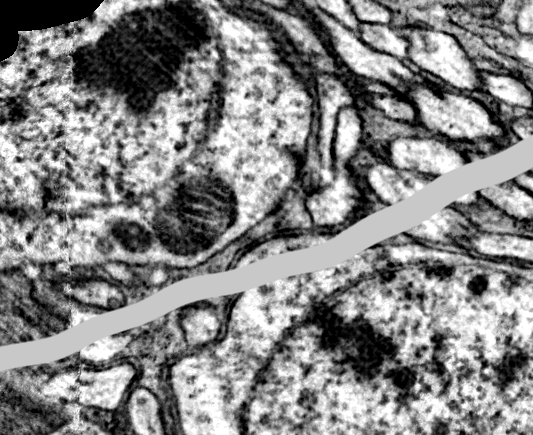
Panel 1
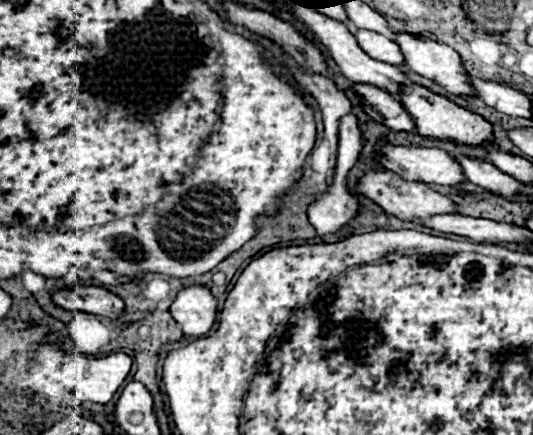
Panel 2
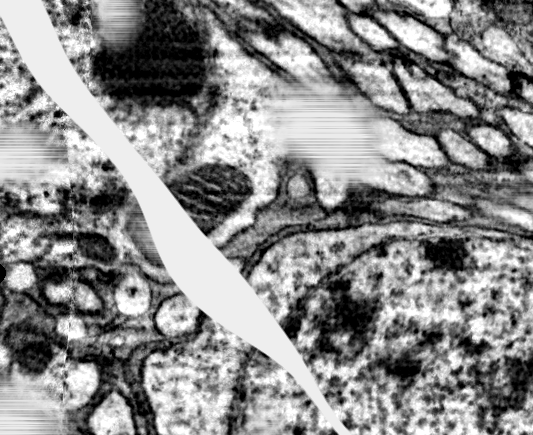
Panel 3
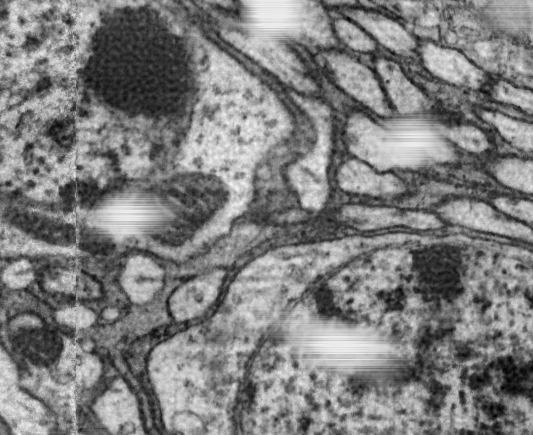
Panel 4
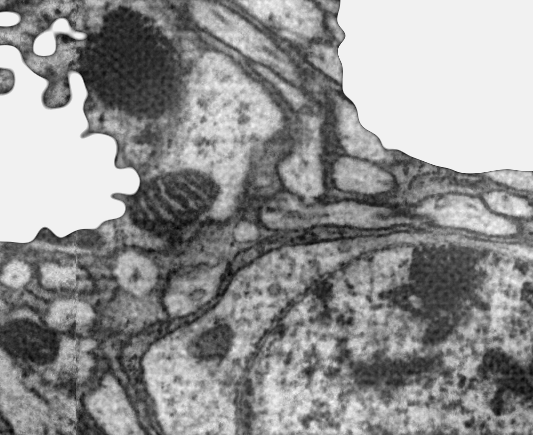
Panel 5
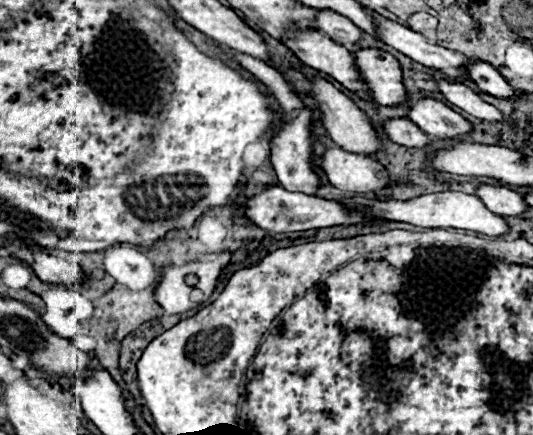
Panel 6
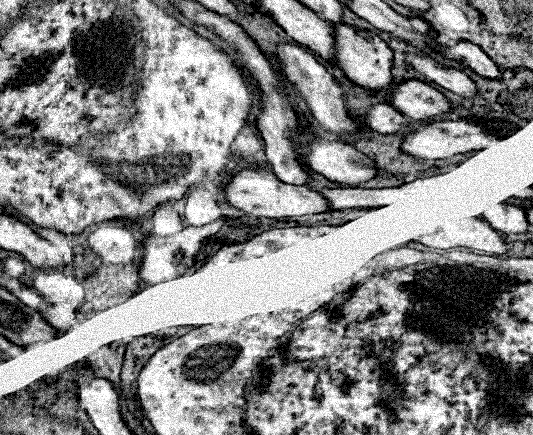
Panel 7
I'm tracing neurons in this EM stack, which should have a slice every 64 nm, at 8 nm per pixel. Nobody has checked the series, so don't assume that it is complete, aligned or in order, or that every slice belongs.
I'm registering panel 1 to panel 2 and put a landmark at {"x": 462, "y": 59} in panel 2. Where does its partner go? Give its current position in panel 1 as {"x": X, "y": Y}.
{"x": 455, "y": 44}

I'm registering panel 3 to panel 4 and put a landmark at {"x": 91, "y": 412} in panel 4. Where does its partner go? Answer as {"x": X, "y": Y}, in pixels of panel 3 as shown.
{"x": 78, "y": 423}

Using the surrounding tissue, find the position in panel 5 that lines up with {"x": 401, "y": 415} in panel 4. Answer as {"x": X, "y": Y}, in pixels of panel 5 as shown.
{"x": 401, "y": 415}

